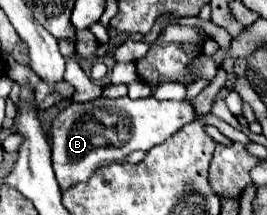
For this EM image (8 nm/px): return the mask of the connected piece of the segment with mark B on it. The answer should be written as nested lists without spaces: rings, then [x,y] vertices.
[[[153,95],[145,99],[95,99],[89,103],[69,103],[55,119],[53,119],[53,169],[59,181],[61,191],[67,187],[87,181],[89,175],[103,161],[119,161],[127,157],[131,151],[149,151],[151,147],[173,137],[181,125],[197,119],[203,125],[213,125],[232,141],[243,144],[251,140],[241,131],[212,114],[195,117],[189,101],[159,101]]]

